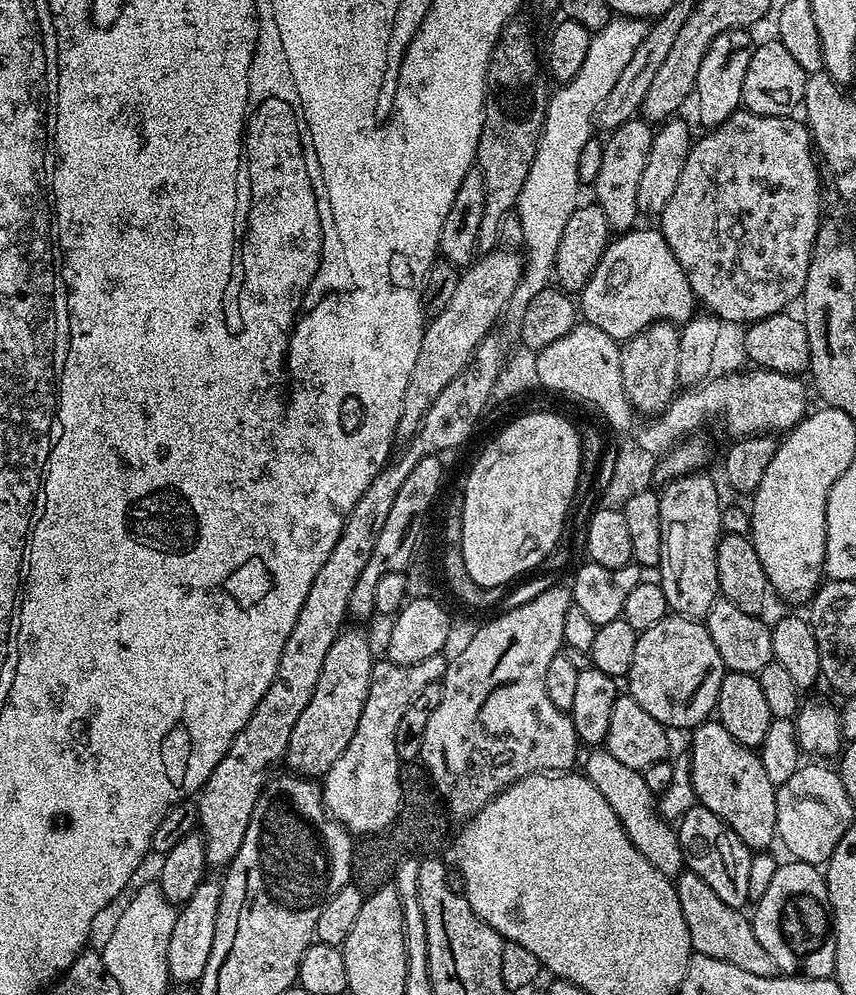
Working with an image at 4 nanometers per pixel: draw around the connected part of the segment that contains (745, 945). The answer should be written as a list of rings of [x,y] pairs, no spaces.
[[[687,870],[681,871],[674,883],[678,894],[678,906],[682,906],[682,918],[686,918],[686,930],[690,930],[690,942],[693,952],[706,954],[706,958],[718,958],[718,962],[730,962],[730,966],[739,966],[749,974],[775,976],[778,969],[774,958],[762,950],[762,942],[754,938],[751,919],[739,908],[726,906],[698,874]]]

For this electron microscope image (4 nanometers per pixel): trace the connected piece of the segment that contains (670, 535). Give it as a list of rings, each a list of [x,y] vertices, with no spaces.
[[[694,471],[669,480],[659,489],[662,514],[662,558],[658,565],[658,582],[666,594],[669,609],[677,616],[703,621],[720,596],[718,582],[718,542],[720,527],[720,492],[703,471]]]

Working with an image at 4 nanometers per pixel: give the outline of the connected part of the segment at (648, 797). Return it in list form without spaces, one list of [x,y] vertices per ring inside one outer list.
[[[592,750],[584,760],[582,774],[610,802],[610,810],[618,816],[618,822],[622,824],[622,830],[630,838],[634,847],[641,850],[648,848],[672,848],[679,849],[680,839],[676,837],[673,825],[667,820],[661,820],[660,813],[656,810],[657,797],[646,786],[646,778],[639,768],[625,766],[623,762],[618,762],[614,754],[607,750]]]

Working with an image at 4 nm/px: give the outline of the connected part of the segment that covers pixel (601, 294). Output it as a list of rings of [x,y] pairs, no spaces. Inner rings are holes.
[[[637,226],[609,243],[590,282],[579,293],[578,308],[587,323],[623,342],[652,324],[684,325],[697,311],[698,301],[659,227]]]

